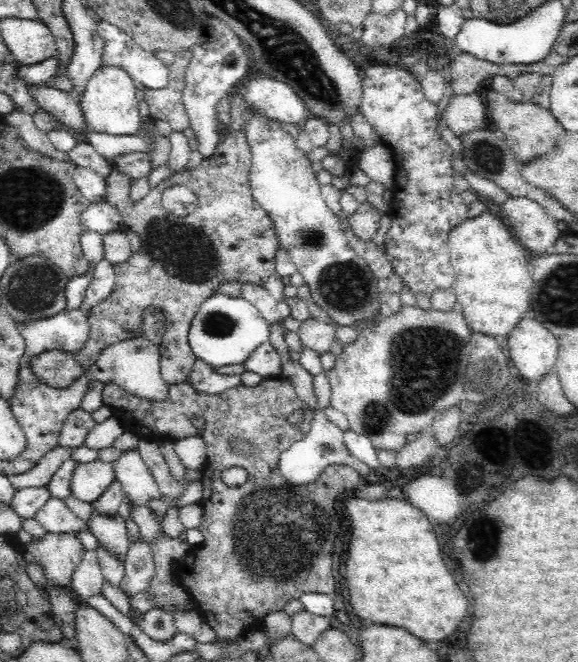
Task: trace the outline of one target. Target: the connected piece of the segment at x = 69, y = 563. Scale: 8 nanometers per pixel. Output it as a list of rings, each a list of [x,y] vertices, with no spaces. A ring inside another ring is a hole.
[[[47,532],[39,541],[24,544],[22,558],[42,565],[48,588],[61,586],[71,593],[70,578],[86,552],[79,536],[78,532]]]

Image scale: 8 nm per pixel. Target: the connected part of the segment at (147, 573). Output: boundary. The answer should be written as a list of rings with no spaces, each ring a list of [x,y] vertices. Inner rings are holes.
[[[126,530],[128,534],[128,550],[125,560],[125,575],[123,576],[120,589],[130,596],[130,594],[138,594],[142,590],[147,590],[155,575],[155,562],[153,554],[148,544],[146,544],[139,536],[131,536],[131,532]]]

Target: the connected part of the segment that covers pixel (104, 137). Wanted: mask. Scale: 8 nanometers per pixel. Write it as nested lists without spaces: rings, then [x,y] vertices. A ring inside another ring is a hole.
[[[92,131],[89,134],[89,143],[98,154],[107,159],[120,156],[120,154],[128,154],[128,152],[148,153],[148,145],[140,135],[112,136],[111,134]]]

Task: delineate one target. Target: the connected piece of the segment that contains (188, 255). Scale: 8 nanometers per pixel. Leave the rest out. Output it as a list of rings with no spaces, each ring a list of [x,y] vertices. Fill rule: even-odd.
[[[242,130],[239,132],[229,133],[228,135],[223,136],[220,144],[217,146],[216,152],[208,160],[203,160],[200,165],[197,166],[194,170],[184,170],[164,179],[156,188],[150,189],[150,192],[136,204],[131,204],[130,199],[128,198],[128,190],[130,190],[131,180],[128,179],[126,175],[122,175],[122,173],[116,171],[116,169],[111,169],[111,173],[107,177],[105,177],[107,186],[106,201],[108,204],[112,205],[112,207],[114,207],[120,214],[120,217],[122,217],[122,227],[130,229],[132,232],[140,236],[140,239],[142,240],[142,247],[138,252],[133,253],[130,258],[126,260],[126,262],[113,266],[112,269],[114,269],[115,272],[114,289],[112,290],[112,292],[110,292],[108,298],[100,301],[98,304],[96,304],[96,306],[94,306],[94,308],[90,308],[90,310],[88,310],[88,312],[86,313],[86,319],[88,319],[88,338],[86,338],[85,346],[80,351],[75,351],[74,353],[49,349],[48,351],[43,351],[41,354],[34,356],[31,359],[31,371],[34,373],[34,375],[36,375],[36,379],[54,389],[65,389],[69,386],[72,386],[74,384],[74,381],[80,378],[81,374],[84,374],[86,370],[92,368],[92,366],[97,364],[97,360],[101,356],[101,353],[108,346],[116,344],[116,342],[120,342],[120,340],[126,340],[126,338],[137,336],[137,334],[135,334],[135,331],[138,330],[138,326],[140,326],[140,314],[142,314],[142,308],[146,308],[146,306],[155,306],[165,316],[165,332],[162,338],[162,342],[158,345],[161,353],[161,377],[169,385],[178,384],[189,380],[191,370],[192,368],[194,368],[194,364],[197,358],[192,353],[191,347],[189,346],[187,334],[190,322],[194,314],[196,314],[198,306],[200,306],[200,304],[206,301],[210,296],[213,296],[216,293],[216,290],[222,284],[228,282],[238,282],[240,284],[251,283],[264,287],[269,277],[275,274],[275,255],[279,248],[279,241],[275,229],[273,228],[271,218],[268,217],[268,214],[264,211],[264,209],[262,209],[262,207],[258,205],[258,203],[254,200],[253,194],[251,193],[249,185],[250,158],[250,147],[246,142],[244,131]],[[174,185],[185,186],[186,188],[194,192],[199,202],[198,208],[196,208],[195,213],[190,214],[188,217],[178,217],[168,213],[168,211],[165,210],[162,202],[162,193],[167,188],[170,188]]]

